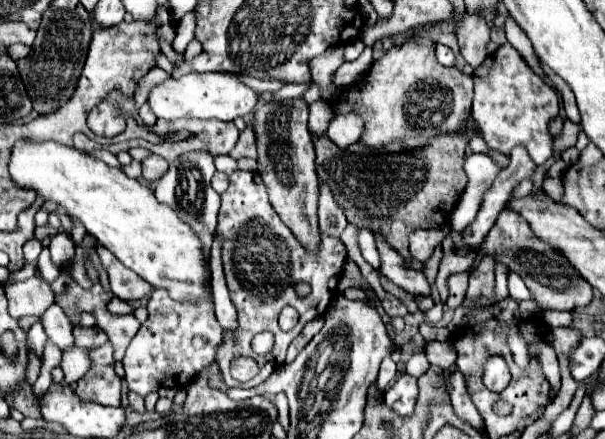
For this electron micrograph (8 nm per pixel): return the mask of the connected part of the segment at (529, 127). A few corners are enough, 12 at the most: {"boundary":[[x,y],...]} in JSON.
{"boundary":[[510,43],[474,69],[488,147],[552,157],[556,91]]}

